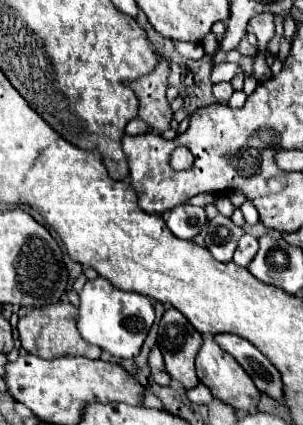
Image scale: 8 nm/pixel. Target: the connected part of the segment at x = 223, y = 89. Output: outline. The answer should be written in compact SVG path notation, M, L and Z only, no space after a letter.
M215 83L215 85L213 85L213 95L215 95L215 99L217 99L219 103L227 103L229 97L233 95L231 83Z

